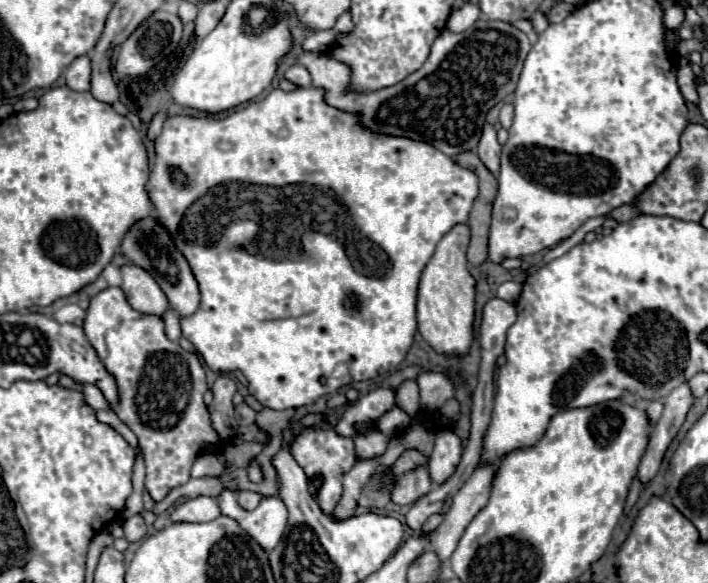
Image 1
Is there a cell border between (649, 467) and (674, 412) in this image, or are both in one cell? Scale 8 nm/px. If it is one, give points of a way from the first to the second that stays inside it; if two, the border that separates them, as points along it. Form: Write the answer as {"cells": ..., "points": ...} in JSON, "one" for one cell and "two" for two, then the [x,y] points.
{"cells":"one","points":[[661,438]]}

